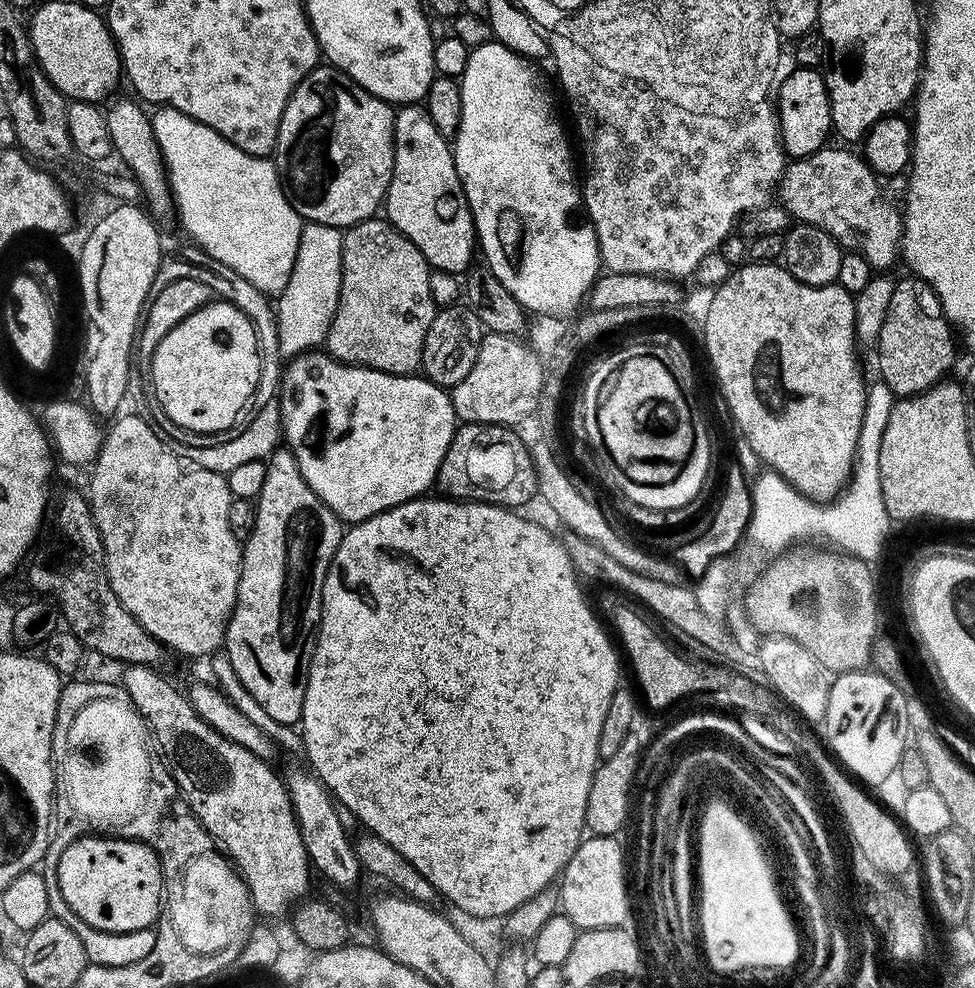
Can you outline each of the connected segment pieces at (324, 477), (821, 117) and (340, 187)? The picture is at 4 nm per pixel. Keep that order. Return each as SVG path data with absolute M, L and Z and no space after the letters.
M324 350L304 351L291 357L287 364L288 369L285 370L284 377L280 380L280 397L278 397L280 417L284 423L282 429L283 443L286 445L287 451L294 454L307 485L322 498L325 506L331 509L343 523L360 523L378 515L380 512L393 508L395 505L411 503L412 500L421 497L424 491L435 485L440 463L458 427L451 395L445 389L433 384L420 374L392 376L389 372L379 372L373 368L362 368L358 364L343 364L341 360L335 360L333 356L328 355L327 351Z
M799 66L793 69L784 81L783 79L779 81L774 92L774 107L784 151L789 157L799 158L814 154L819 148L829 143L828 136L833 135L832 111L825 73L815 68Z
M317 66L305 74L288 99L278 126L274 163L290 206L305 222L347 230L353 224L373 219L381 211L394 170L393 105L370 94L345 72L331 66Z

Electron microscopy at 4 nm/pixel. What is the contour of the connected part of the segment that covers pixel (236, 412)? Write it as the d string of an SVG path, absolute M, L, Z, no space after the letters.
M216 298L209 303L203 304L198 310L194 310L194 314L190 314L190 318L182 318L182 322L178 322L178 326L174 326L174 330L170 330L170 334L166 334L166 338L162 338L162 342L158 342L158 346L152 355L150 373L152 372L152 388L156 391L156 400L160 403L161 410L178 427L185 428L188 432L220 432L216 434L224 434L229 431L227 428L239 418L244 403L255 394L256 387L260 384L260 366L262 366L262 359L255 326L248 320L242 310L236 308L226 299Z

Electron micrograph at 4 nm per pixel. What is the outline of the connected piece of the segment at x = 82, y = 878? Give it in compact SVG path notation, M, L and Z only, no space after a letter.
M89 834L65 844L59 856L54 882L78 918L103 932L133 932L157 923L162 911L160 861L148 845Z

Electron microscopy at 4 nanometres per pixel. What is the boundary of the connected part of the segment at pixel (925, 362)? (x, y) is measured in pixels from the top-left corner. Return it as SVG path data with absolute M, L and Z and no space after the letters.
M907 278L908 280L895 281L890 306L886 310L886 318L882 322L880 338L874 345L876 360L880 363L879 379L890 386L890 390L896 398L906 396L917 396L920 392L925 392L927 388L932 388L939 384L941 380L949 375L952 363L956 360L956 344L952 341L954 336L953 325L944 318L944 311L940 305L940 300L936 293L925 280L919 278Z

